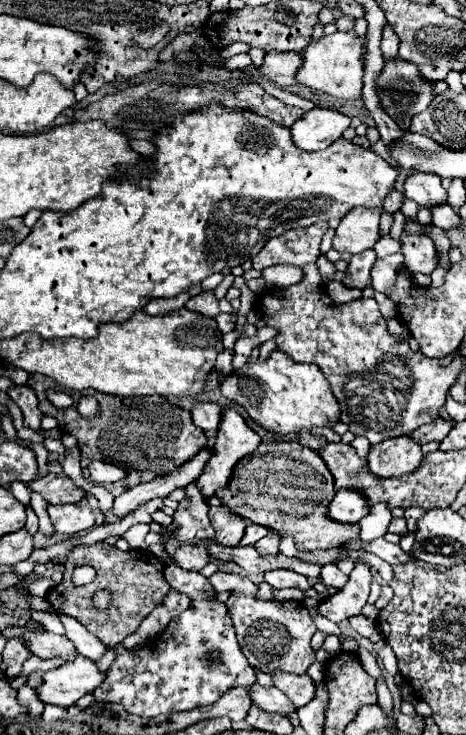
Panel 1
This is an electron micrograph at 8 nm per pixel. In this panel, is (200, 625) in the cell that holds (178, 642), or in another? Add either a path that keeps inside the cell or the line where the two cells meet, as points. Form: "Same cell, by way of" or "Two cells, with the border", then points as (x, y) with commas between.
Same cell, by way of (178, 637)

